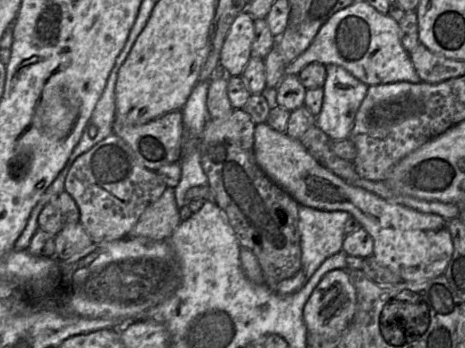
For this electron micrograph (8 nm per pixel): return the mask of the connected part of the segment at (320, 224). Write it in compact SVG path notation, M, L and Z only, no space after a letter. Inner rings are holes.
M299 205L298 214L301 267L293 277L274 284L271 289L278 295L290 295L301 290L325 259L342 250L344 224L347 219L352 217L351 214L346 211L322 211L304 205Z

